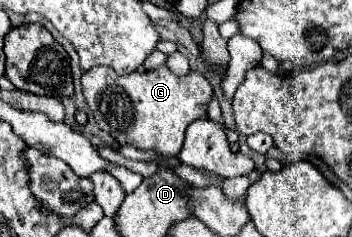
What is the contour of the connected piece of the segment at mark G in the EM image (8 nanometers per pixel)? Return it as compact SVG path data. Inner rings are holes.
M98 66L82 74L82 94L100 130L110 134L122 146L176 156L184 144L186 128L194 120L206 116L212 86L198 70L190 70L186 76L176 76L170 68L162 66L152 72L118 76L112 68Z

